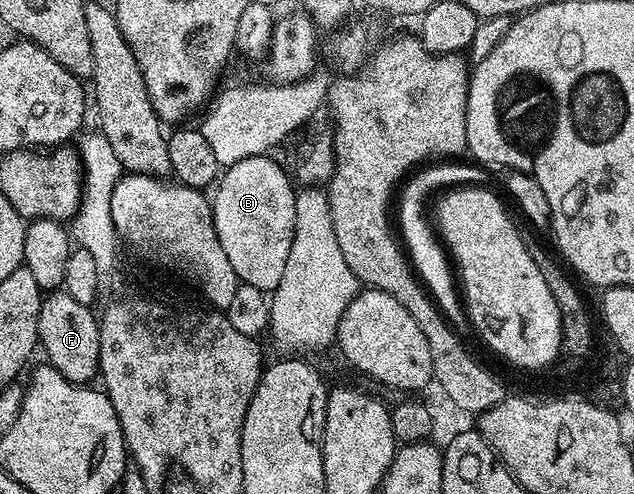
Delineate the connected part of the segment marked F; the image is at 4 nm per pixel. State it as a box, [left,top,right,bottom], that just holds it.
[38,290,100,385]

